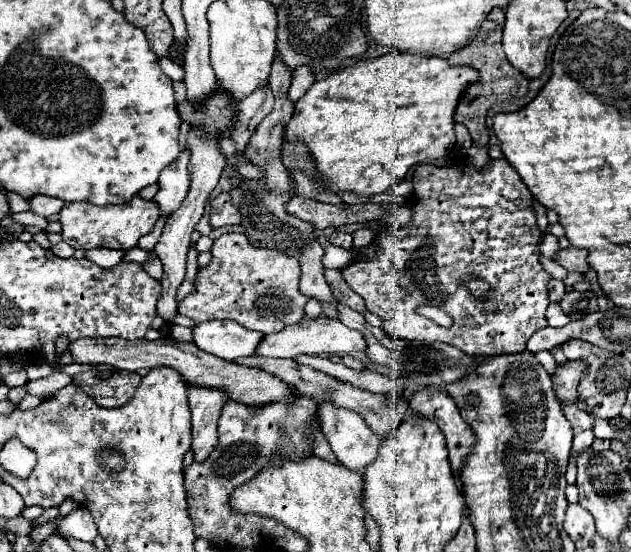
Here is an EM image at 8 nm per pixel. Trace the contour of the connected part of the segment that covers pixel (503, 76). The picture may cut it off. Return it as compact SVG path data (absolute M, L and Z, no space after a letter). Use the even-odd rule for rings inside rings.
M484 21L478 35L470 41L470 45L462 47L462 51L454 51L446 57L446 61L450 65L468 65L474 67L480 75L480 79L476 83L470 83L466 87L466 93L462 93L462 99L458 101L456 107L456 123L464 123L472 135L474 143L486 145L488 143L488 129L486 129L486 111L494 105L494 101L504 101L504 99L514 99L514 97L522 97L528 91L528 79L526 75L522 75L522 71L518 71L516 67L510 65L510 61L506 59L504 51L502 51L502 27L498 23L492 21Z

